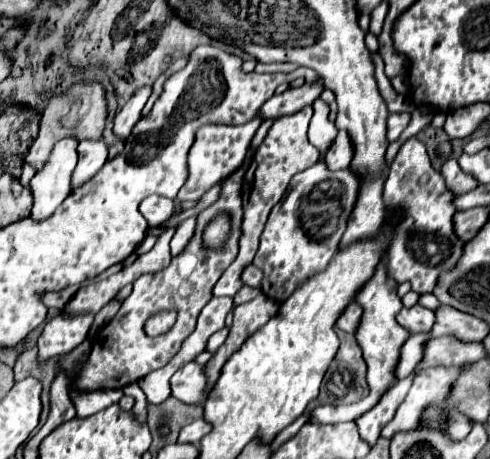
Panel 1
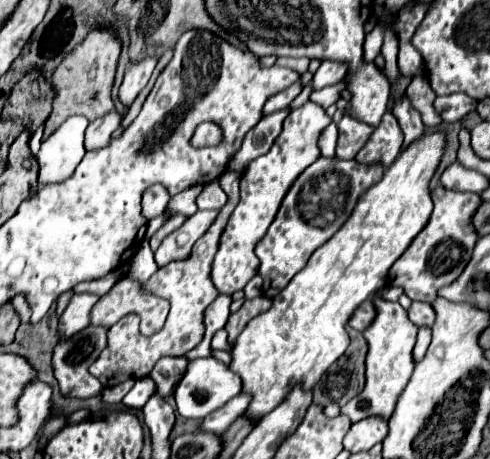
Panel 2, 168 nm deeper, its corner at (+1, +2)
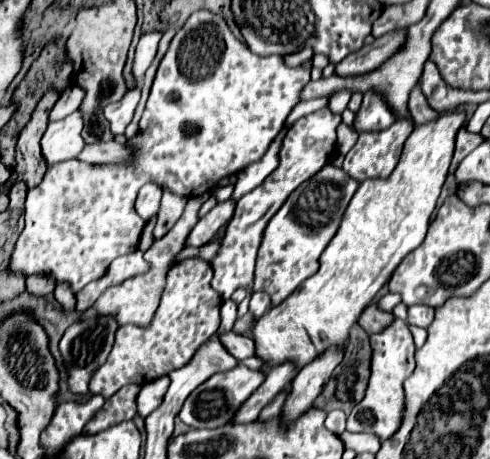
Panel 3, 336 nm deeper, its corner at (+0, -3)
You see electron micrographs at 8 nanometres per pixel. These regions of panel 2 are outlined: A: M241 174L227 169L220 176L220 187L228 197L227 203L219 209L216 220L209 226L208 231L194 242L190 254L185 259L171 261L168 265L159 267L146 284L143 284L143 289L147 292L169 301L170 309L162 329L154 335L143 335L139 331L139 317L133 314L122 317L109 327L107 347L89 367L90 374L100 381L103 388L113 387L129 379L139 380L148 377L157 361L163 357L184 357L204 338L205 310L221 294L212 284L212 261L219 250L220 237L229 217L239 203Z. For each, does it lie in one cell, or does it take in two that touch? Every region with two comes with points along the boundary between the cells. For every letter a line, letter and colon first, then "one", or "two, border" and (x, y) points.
A: one

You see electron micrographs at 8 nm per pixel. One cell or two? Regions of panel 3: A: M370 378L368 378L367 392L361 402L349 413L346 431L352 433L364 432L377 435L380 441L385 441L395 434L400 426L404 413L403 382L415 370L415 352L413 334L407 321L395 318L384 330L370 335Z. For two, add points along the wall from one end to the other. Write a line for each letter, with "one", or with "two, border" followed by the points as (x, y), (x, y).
A: one

